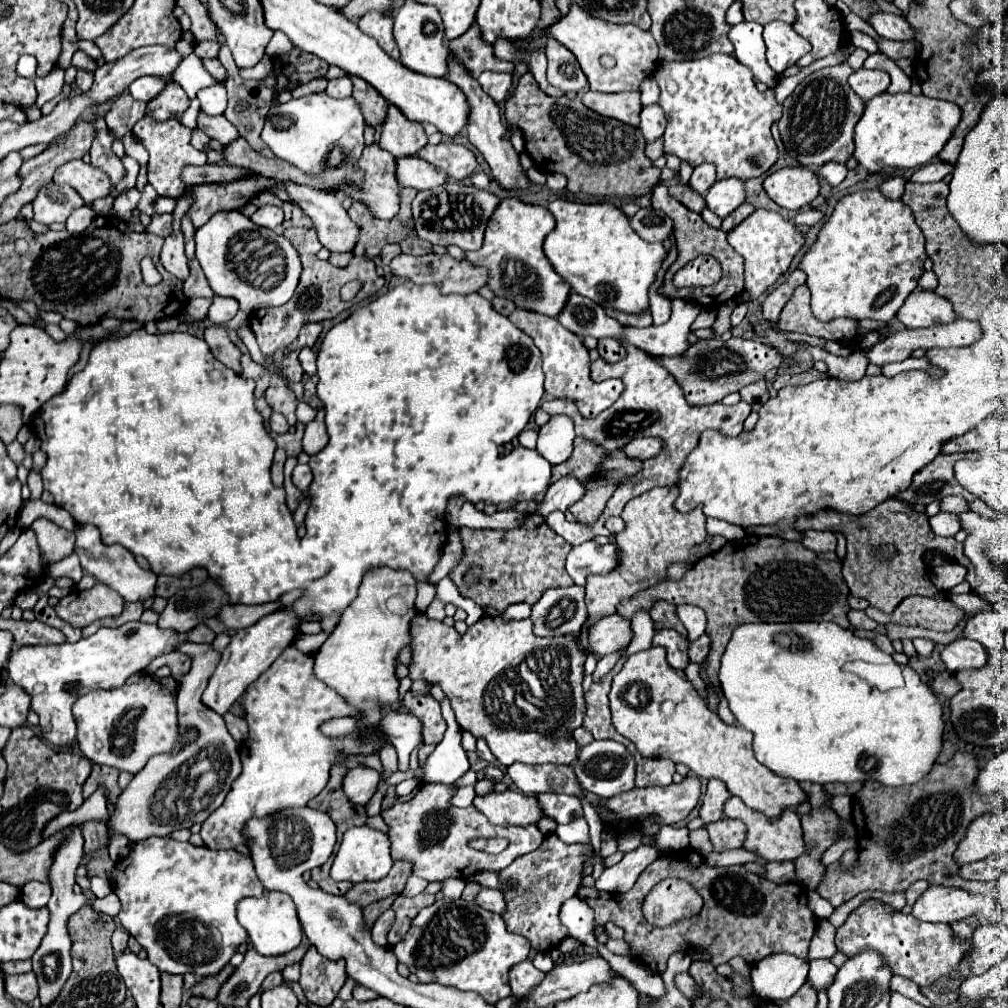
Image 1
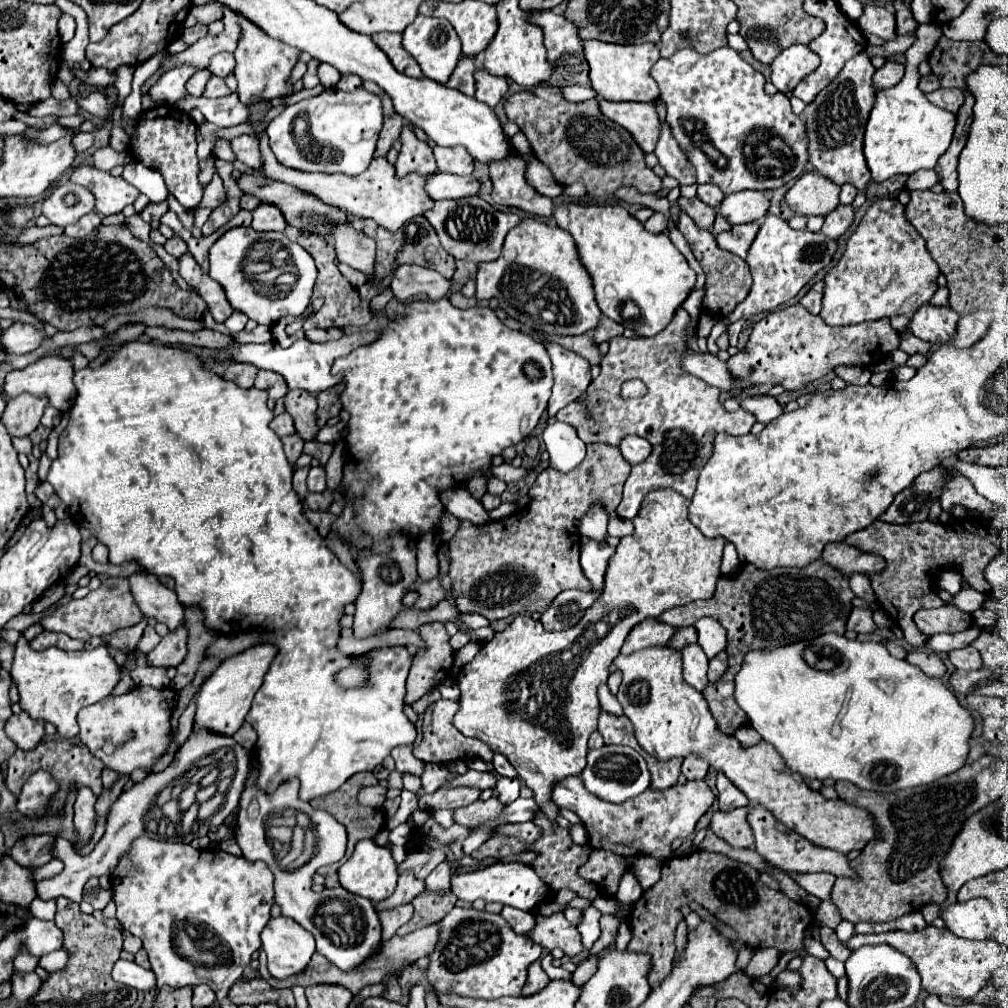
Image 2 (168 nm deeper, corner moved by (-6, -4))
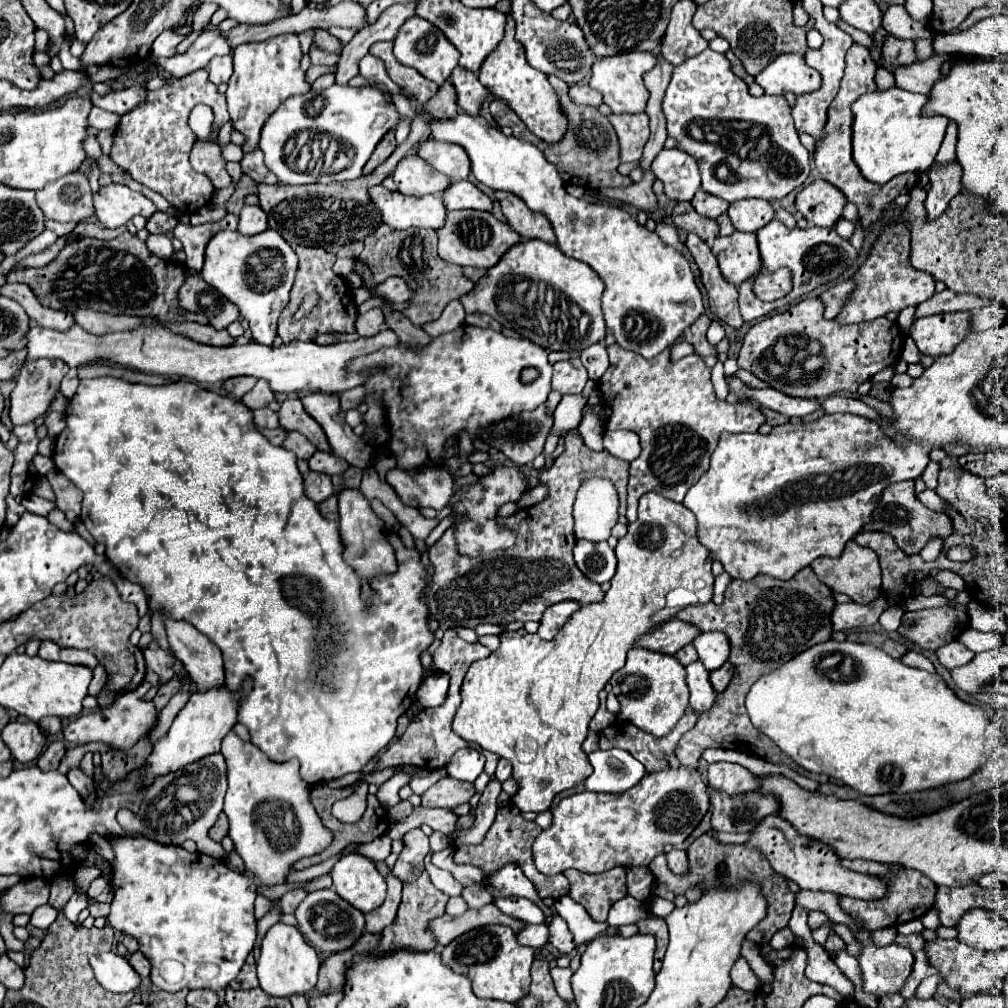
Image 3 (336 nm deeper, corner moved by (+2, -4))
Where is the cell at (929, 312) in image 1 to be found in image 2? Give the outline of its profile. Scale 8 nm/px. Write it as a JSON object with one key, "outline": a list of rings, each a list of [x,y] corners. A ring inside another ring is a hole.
{"outline":[[[926,303],[912,315],[910,331],[928,343],[944,343],[950,339],[950,335],[954,335],[958,319],[960,315],[948,307]]]}

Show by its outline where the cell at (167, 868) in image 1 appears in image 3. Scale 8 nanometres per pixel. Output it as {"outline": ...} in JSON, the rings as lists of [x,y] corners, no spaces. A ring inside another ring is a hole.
{"outline":[[[118,837],[110,839],[110,843],[114,847],[116,861],[110,879],[114,903],[108,923],[112,929],[134,935],[140,941],[140,951],[152,965],[152,983],[170,993],[184,987],[212,991],[226,989],[254,947],[256,881],[248,875],[230,871],[222,859],[214,859],[204,853],[188,853],[182,847],[166,847],[144,837]]]}

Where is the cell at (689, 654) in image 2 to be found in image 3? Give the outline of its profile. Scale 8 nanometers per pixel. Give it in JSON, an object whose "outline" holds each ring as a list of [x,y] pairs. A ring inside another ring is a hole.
{"outline":[[[694,661],[686,667],[686,683],[690,689],[690,707],[698,713],[708,711],[714,705],[716,699],[716,691],[710,683],[710,673],[704,669],[704,665],[700,661]]]}

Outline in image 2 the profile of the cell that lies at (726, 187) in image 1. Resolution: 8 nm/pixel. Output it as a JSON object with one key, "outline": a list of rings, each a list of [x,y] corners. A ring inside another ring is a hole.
{"outline":[[[738,191],[726,195],[718,207],[718,213],[732,225],[756,221],[766,215],[770,203],[762,191]]]}

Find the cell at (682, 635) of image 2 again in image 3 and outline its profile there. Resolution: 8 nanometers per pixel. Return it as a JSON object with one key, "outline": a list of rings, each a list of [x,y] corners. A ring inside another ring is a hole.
{"outline":[[[686,645],[682,651],[678,651],[678,653],[676,653],[676,659],[678,659],[684,667],[686,667],[686,665],[690,665],[690,663],[694,663],[694,661],[698,659],[694,645]]]}

